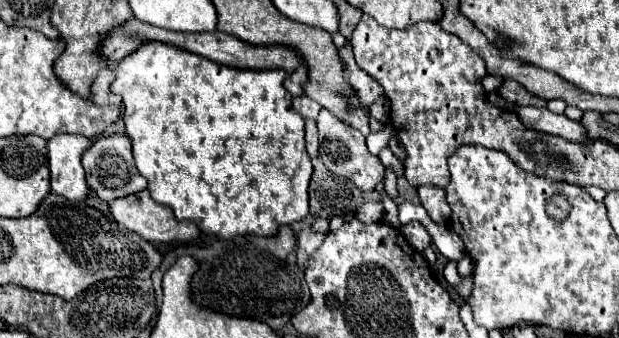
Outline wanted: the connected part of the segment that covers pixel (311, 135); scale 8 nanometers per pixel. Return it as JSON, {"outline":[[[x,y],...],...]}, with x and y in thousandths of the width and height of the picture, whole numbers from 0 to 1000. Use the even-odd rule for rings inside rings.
{"outline":[[[506,352],[493,355],[493,420],[499,462],[509,467],[512,462],[512,370]]]}

